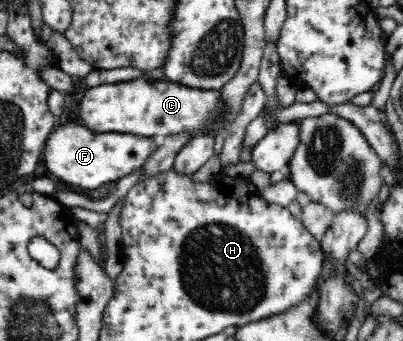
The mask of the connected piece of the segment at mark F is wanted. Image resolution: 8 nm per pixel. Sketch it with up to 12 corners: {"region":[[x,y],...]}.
{"region":[[93,132],[49,135],[48,171],[95,190],[141,170],[160,139]]}

